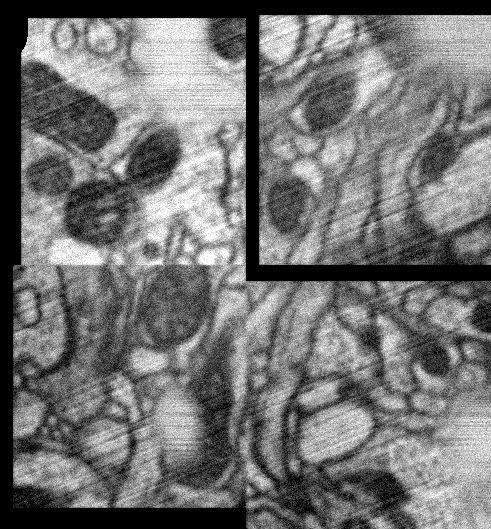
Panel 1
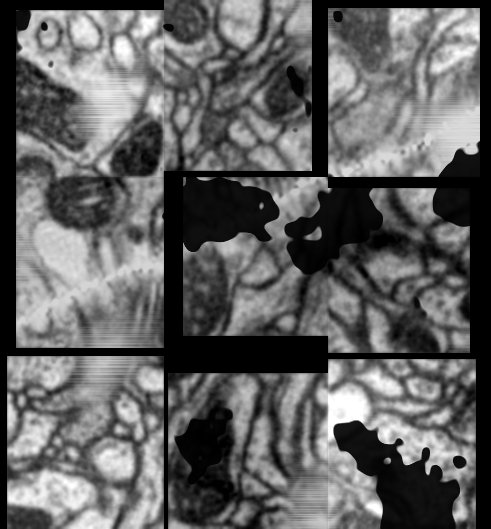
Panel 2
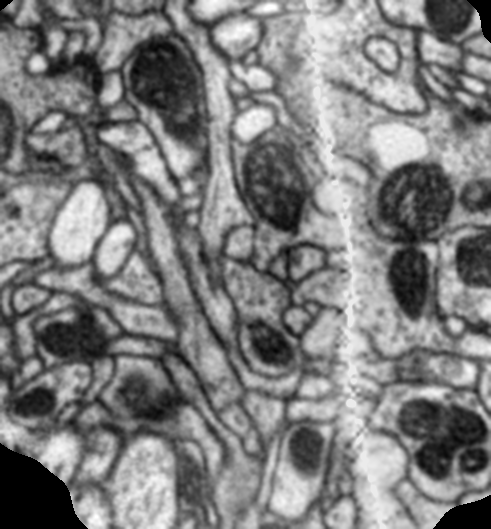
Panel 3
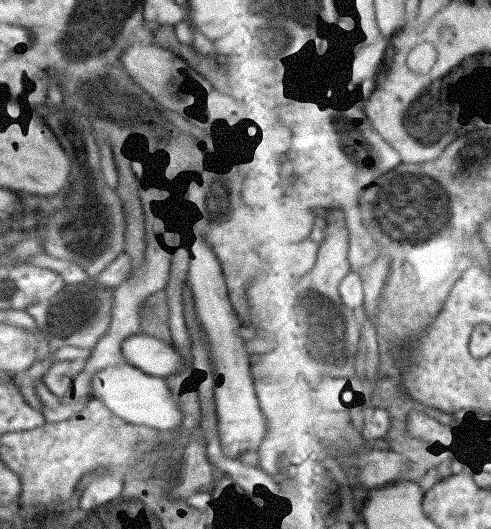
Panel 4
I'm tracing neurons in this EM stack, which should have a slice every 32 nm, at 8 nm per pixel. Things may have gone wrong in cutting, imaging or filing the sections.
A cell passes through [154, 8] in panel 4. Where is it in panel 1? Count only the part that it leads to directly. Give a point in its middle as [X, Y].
[342, 37]

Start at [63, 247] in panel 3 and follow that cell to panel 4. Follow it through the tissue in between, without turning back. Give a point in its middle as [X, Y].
[137, 398]

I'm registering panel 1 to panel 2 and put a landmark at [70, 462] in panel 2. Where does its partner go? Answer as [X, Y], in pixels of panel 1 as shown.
[66, 442]

